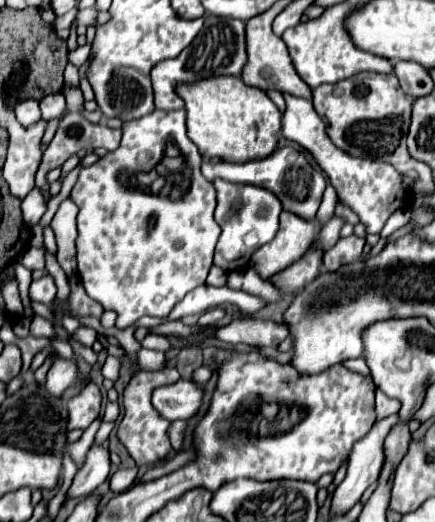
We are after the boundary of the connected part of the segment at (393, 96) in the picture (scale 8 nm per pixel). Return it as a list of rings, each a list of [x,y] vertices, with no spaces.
[[[361,74],[335,86],[321,84],[313,90],[315,112],[329,124],[327,136],[337,148],[357,158],[389,162],[399,174],[415,170],[417,162],[405,144],[413,102],[415,98],[401,90],[395,74]]]

